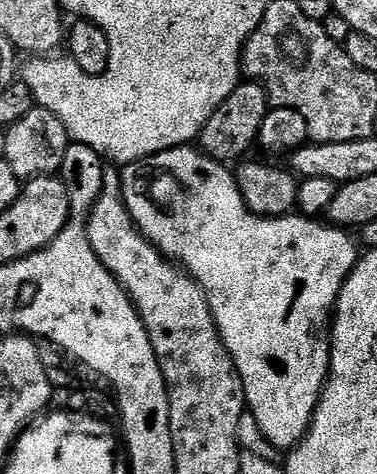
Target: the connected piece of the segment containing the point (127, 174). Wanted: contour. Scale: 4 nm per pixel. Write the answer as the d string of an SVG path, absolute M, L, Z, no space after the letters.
M191 145L174 147L168 151L151 155L148 159L138 159L136 163L126 164L121 171L121 194L123 204L127 206L127 211L138 227L139 234L144 235L161 254L181 265L205 293L213 321L219 330L219 336L223 338L225 349L231 354L231 360L235 362L235 368L243 382L246 410L249 412L250 418L251 415L255 418L260 433L275 447L290 449L297 446L307 434L308 428L311 427L311 417L315 412L315 407L319 404L319 394L322 393L323 385L327 381L327 373L331 370L329 328L333 323L333 312L339 298L339 291L343 288L344 281L347 280L347 276L350 275L357 262L355 243L347 236L350 234L342 227L328 225L326 222L316 221L311 217L263 219L259 215L252 215L247 210L241 193L237 189L237 181L232 168L217 162L216 159L210 159L208 155Z

